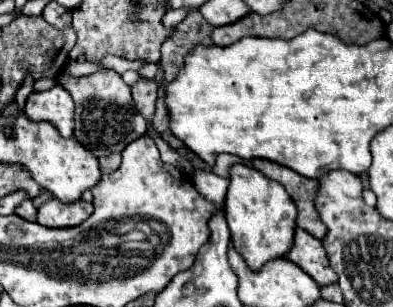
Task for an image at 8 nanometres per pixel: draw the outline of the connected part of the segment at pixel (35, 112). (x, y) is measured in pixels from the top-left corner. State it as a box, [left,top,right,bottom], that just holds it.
[25,85,73,137]

